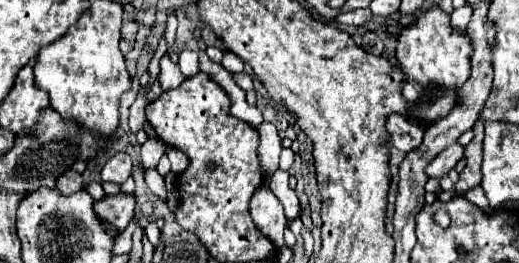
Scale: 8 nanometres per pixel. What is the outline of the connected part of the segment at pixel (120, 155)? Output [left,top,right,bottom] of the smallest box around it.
[102,152,132,184]

